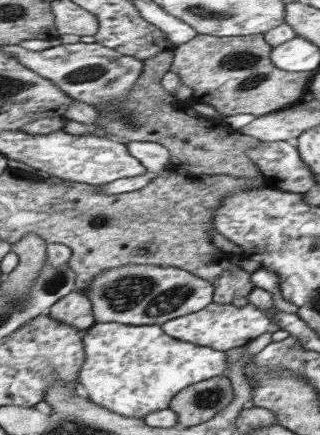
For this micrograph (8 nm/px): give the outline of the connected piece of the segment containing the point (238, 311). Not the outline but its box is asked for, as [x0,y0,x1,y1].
[160,302,279,351]

